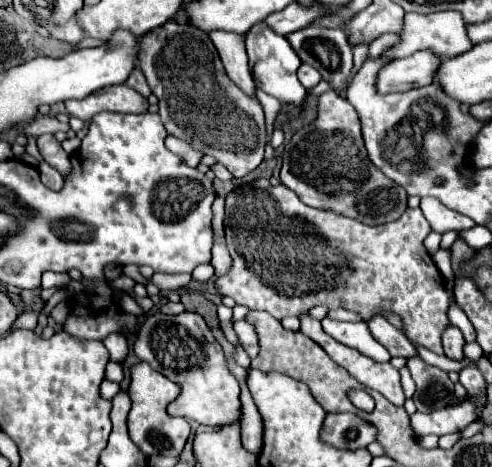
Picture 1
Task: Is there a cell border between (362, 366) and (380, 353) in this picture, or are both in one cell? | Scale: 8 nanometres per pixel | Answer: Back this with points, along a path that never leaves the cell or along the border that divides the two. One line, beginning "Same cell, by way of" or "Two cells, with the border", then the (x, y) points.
Two cells, with the border (323, 329), (327, 335), (336, 339), (339, 343), (344, 343), (347, 347), (357, 349), (359, 353), (371, 357), (375, 361), (390, 362)

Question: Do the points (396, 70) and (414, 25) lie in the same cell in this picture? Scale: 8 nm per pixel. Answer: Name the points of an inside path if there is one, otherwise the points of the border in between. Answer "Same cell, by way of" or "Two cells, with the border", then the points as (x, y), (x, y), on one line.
Two cells, with the border (389, 61), (397, 60), (398, 58), (410, 57), (411, 55), (414, 55), (417, 51), (422, 51), (423, 49), (432, 49), (439, 57), (444, 58)

